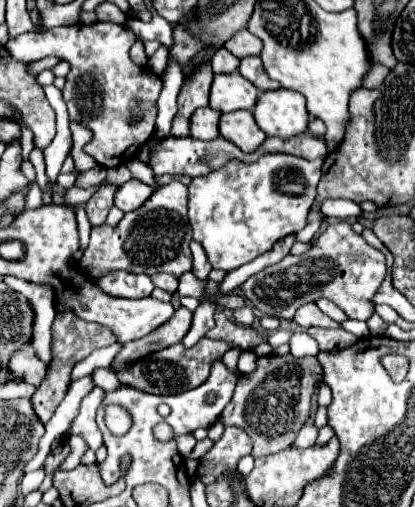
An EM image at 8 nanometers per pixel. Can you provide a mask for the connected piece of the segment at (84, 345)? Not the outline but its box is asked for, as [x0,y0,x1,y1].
[32,312,116,422]

